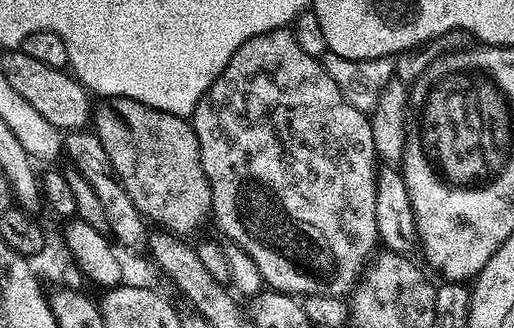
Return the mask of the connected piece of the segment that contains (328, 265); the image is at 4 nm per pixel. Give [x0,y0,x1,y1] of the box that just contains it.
[190,28,380,298]

